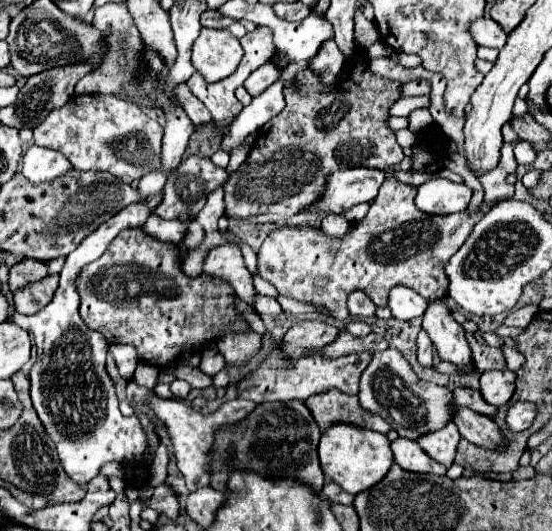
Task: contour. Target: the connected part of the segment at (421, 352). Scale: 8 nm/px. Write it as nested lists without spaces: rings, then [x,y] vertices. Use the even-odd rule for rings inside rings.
[[[421,330],[419,334],[419,340],[417,340],[417,362],[423,366],[423,368],[431,368],[433,366],[433,344],[429,340],[429,336],[425,334],[425,330]]]

